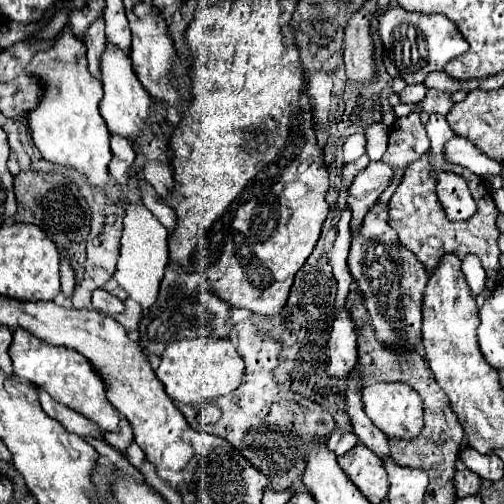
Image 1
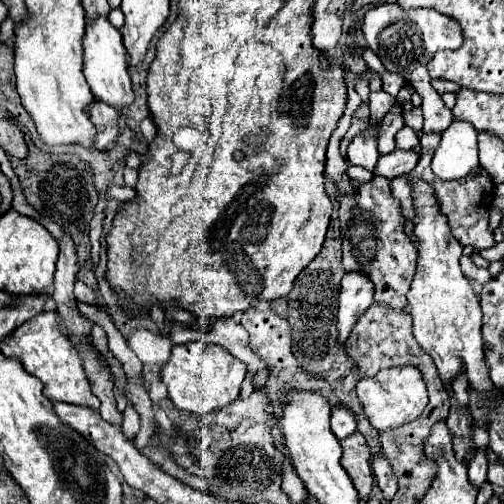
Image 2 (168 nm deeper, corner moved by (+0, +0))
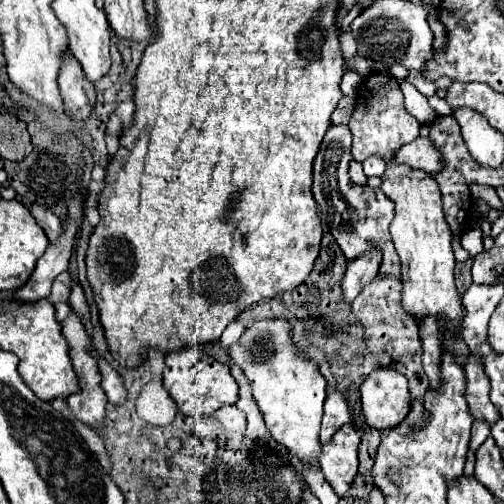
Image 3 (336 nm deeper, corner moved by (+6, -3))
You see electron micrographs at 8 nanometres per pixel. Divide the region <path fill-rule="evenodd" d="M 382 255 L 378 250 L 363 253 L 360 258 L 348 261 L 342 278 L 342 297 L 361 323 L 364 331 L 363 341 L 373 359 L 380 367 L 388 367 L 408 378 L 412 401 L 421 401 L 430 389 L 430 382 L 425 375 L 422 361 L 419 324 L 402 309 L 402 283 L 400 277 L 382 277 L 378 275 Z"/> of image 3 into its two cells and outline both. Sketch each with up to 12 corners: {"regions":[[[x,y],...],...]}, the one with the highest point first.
{"regions":[[[371,250],[348,261],[341,284],[347,305],[374,282],[381,257]],[[377,275],[350,304],[380,367],[430,389],[400,277]]]}

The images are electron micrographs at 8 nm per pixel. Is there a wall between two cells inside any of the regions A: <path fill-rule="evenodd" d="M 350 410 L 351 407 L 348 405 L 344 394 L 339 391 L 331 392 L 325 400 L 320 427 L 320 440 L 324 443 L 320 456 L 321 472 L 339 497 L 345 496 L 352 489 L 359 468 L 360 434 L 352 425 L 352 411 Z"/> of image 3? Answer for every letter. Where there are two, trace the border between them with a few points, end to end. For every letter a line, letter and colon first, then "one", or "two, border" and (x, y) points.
A: two, border (351, 423), (345, 423), (330, 440), (324, 443)

